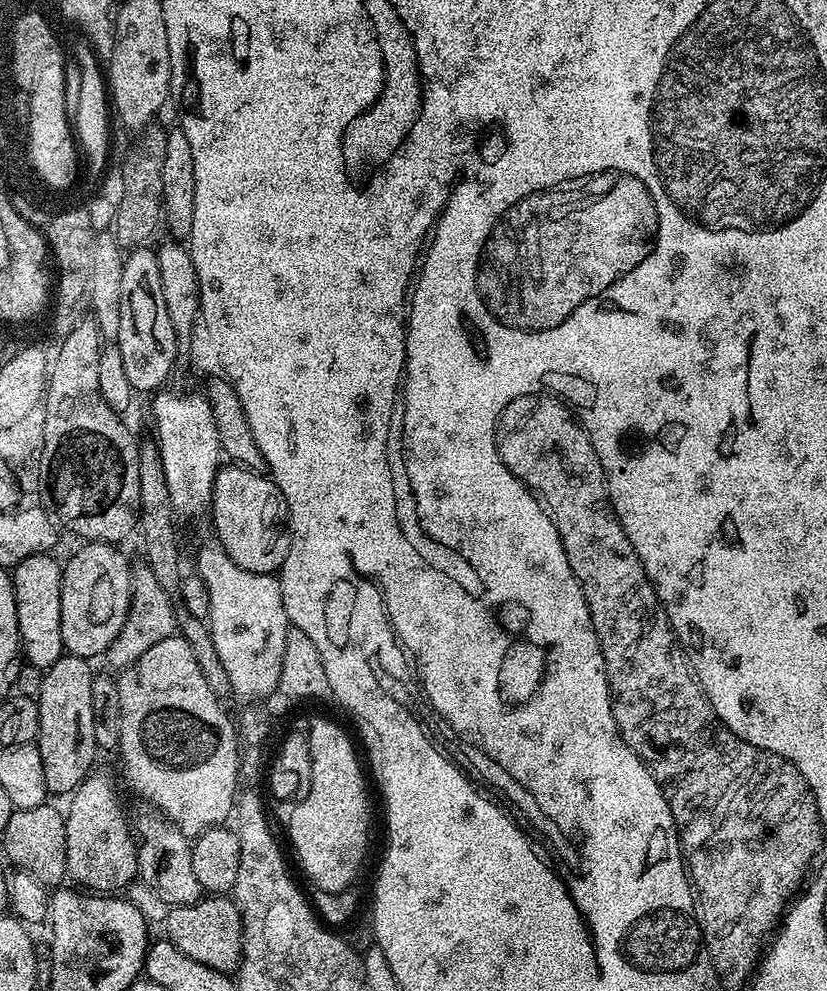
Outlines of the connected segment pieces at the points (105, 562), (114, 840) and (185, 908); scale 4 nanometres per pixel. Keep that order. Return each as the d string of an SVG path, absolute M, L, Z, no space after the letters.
M84 542L79 546L62 564L62 642L69 656L103 657L128 617L134 568L115 544Z
M96 774L89 775L80 783L79 788L71 793L72 800L66 807L64 825L66 826L66 866L67 875L72 876L81 889L91 890L96 894L116 894L127 889L137 879L136 842L130 831L130 820L124 817L124 808L120 805L120 796L108 780L99 780Z
M208 894L192 904L177 904L169 907L162 928L168 932L166 938L186 958L194 962L202 962L202 966L210 966L219 972L235 973L240 967L240 957L244 955L242 942L242 922L236 901L224 894Z

